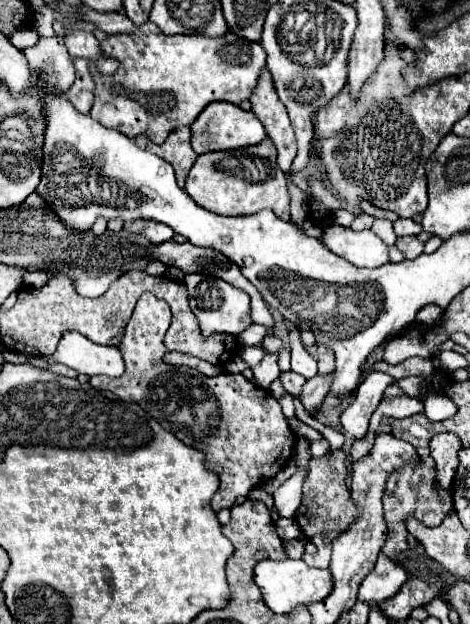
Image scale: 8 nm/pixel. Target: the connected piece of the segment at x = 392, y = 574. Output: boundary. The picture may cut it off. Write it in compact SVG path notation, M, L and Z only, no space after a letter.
M379 555L375 569L359 585L357 601L371 605L381 603L391 595L395 595L395 591L399 591L405 579L407 579L407 571L403 569L403 565L395 565L385 555Z

